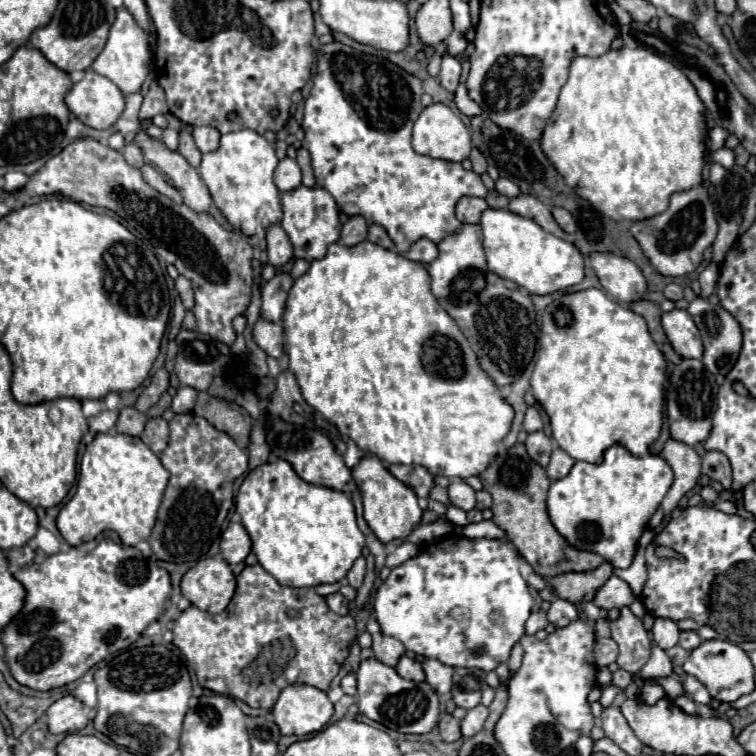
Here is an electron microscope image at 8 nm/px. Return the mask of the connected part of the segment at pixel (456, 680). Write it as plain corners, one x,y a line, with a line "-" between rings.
455,669
453,675
453,701
457,707
473,709
481,701
481,691
485,689
485,673
479,669

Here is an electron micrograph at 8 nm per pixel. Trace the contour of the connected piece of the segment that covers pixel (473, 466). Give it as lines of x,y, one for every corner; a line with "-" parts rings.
361,241
355,247
333,243
327,249
323,259
311,261
305,275
301,275
287,297
283,313
283,333
285,333
285,351
289,357
289,371
295,375
305,401
319,411
329,423
333,423
341,435
349,437
365,453
377,455
385,463
403,463
403,465
423,465
433,475
443,475
449,479
467,479
479,475
497,453
497,443
509,433
513,421
513,407
505,403
499,395
499,387
483,373
477,363
475,351
467,345
461,329
449,317
449,313
435,301
429,289
429,273
425,265
405,259
399,253
387,251
371,241

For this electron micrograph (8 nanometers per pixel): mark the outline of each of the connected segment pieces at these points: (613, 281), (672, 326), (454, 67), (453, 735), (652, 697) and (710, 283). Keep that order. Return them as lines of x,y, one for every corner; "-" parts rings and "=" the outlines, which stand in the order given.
591,253
587,263
599,277
607,295
619,299
621,303
633,303
643,297
647,283
631,259
615,253
=
673,309
669,313
663,313
661,323
663,323
669,343
681,357
701,359
701,355
703,355
701,335
687,311
=
447,53
441,61
441,71
437,77
441,87
447,91
455,91
459,85
459,77
461,77
461,63
453,55
=
443,715
439,721
439,735
443,741
451,743
461,739
461,729
459,729
459,721
453,715
=
645,679
643,681
643,689
641,689
641,693
639,693
639,699
643,701
643,703
647,703
647,705
655,705
659,699
663,699
665,697
665,689
659,685
659,683
655,683
653,679
=
709,263
701,273
699,273
699,285
701,285
701,297
709,297
715,289
719,277
719,265

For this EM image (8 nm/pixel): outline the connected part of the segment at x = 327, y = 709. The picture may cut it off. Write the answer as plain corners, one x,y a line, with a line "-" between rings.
289,685
281,691
273,717
281,735
309,735
321,731
333,715
333,703
325,691
311,685

